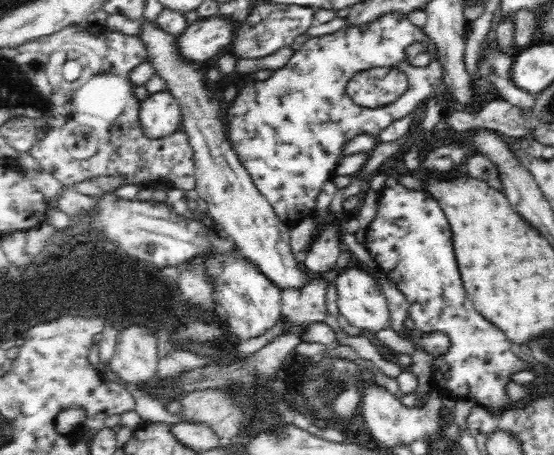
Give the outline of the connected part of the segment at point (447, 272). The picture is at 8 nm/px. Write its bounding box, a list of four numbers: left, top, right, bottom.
[364,176,537,414]

